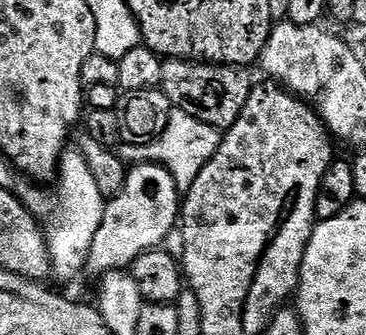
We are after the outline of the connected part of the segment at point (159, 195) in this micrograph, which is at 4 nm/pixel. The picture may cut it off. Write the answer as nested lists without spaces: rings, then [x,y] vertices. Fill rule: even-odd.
[[[136,164],[125,178],[121,194],[106,201],[101,227],[93,238],[87,267],[91,272],[106,274],[130,269],[141,254],[162,249],[170,232],[176,231],[181,216],[181,189],[173,182],[173,174],[160,164]]]

